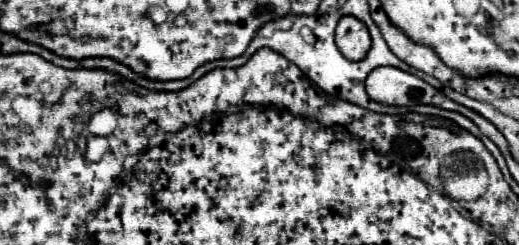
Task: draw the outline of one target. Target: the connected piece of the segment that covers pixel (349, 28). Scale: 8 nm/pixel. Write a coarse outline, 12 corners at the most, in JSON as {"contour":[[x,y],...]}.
{"contour":[[343,16],[335,44],[347,60],[363,60],[371,36],[361,20]]}

